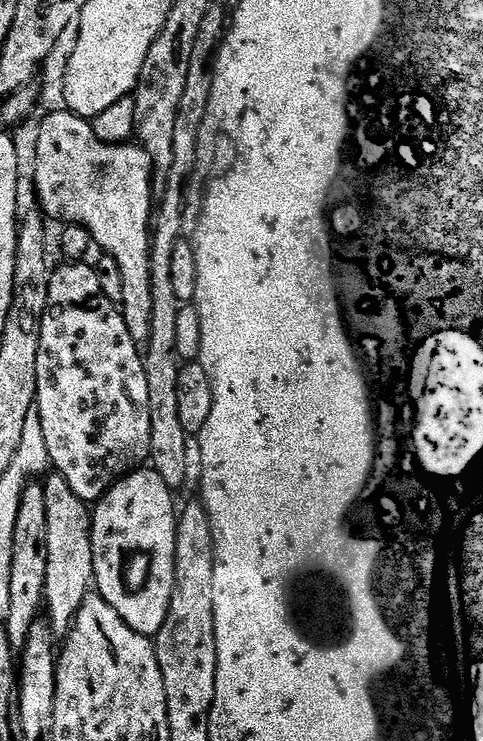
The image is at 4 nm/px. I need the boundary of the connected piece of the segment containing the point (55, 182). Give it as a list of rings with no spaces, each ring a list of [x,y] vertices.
[[[61,110],[61,112],[52,112],[40,124],[40,129],[36,132],[36,196],[40,199],[39,207],[42,209],[43,215],[49,221],[61,220],[61,225],[67,226],[77,224],[82,226],[92,235],[92,243],[105,256],[112,256],[114,262],[118,262],[118,270],[122,274],[122,302],[118,305],[124,314],[126,322],[126,330],[130,330],[130,338],[134,338],[134,342],[141,346],[148,343],[151,328],[151,250],[152,250],[152,232],[150,229],[154,224],[154,200],[152,204],[152,192],[154,193],[154,169],[150,158],[144,153],[144,149],[139,143],[127,142],[123,144],[107,144],[100,141],[98,136],[94,134],[91,123],[85,117],[75,116],[73,112]]]

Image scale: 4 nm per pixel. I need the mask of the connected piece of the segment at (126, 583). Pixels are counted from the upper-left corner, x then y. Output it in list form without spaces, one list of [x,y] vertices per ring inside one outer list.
[[[141,466],[128,473],[127,476],[120,477],[115,484],[109,488],[108,493],[101,496],[95,501],[94,511],[92,512],[92,549],[94,550],[94,588],[95,591],[105,600],[110,602],[110,606],[114,606],[114,610],[118,610],[118,614],[126,622],[126,626],[130,626],[138,634],[154,638],[158,634],[158,630],[162,626],[162,622],[166,622],[166,614],[170,606],[170,598],[174,590],[174,574],[176,573],[176,522],[178,519],[178,504],[172,501],[174,496],[173,489],[166,486],[166,482],[162,482],[162,478],[150,466]]]

